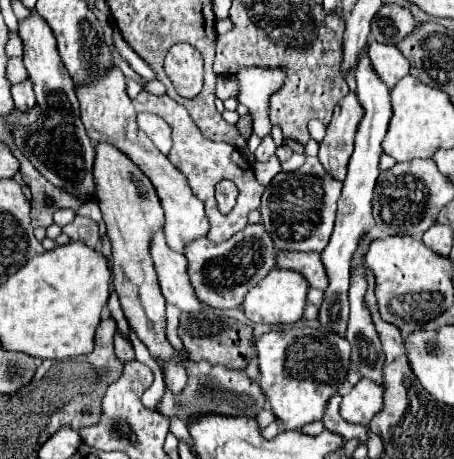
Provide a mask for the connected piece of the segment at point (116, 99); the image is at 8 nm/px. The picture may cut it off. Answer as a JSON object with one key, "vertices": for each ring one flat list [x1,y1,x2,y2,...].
{"vertices":[[117,65,109,69,109,73,103,73,103,77,95,77,89,85,75,85,73,91,81,103,81,119,87,129,87,135,93,143,109,143,123,151,155,185,157,195,161,197,161,205,165,211,165,237,167,245,183,253,185,245,201,239,209,231,209,221,205,217,205,205,201,199,197,199,187,185,187,179,169,163,169,159,155,149,155,145,149,141,149,137,139,131,137,127,137,111,133,109,133,101,127,95,125,75]]}

